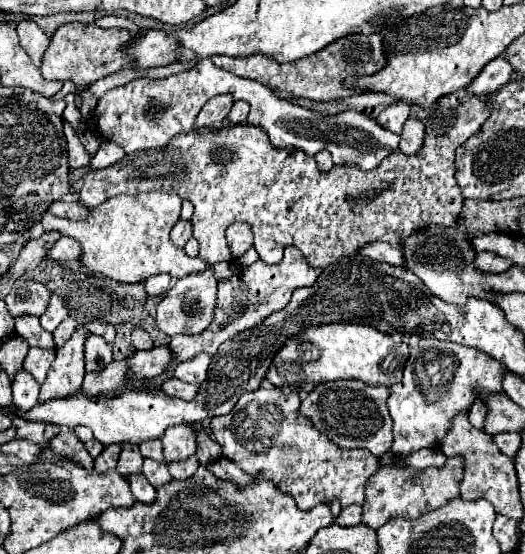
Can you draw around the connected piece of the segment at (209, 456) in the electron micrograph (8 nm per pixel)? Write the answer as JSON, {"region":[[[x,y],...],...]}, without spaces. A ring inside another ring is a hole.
{"region":[[[198,426],[198,432],[200,432],[200,446],[198,446],[198,450],[196,450],[196,456],[198,456],[198,460],[200,460],[200,464],[202,464],[204,468],[210,468],[214,462],[218,462],[218,460],[222,458],[222,448],[220,448],[218,442],[214,442],[214,440],[204,432],[202,426]]]}

